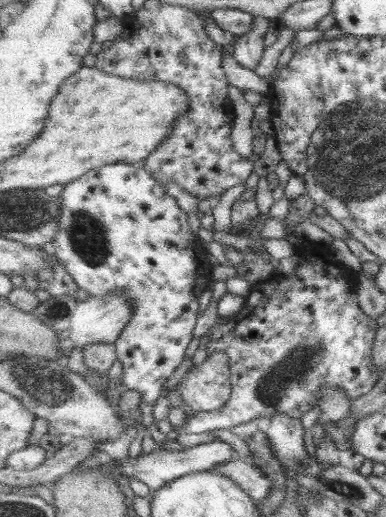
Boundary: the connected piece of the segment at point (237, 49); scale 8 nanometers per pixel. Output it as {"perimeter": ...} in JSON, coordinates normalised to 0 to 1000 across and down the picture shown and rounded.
{"perimeter":[[[663,33],[653,58],[614,70],[606,83],[604,108],[635,130],[658,133],[671,126],[681,103],[687,103],[687,74],[702,44],[689,33]]]}

